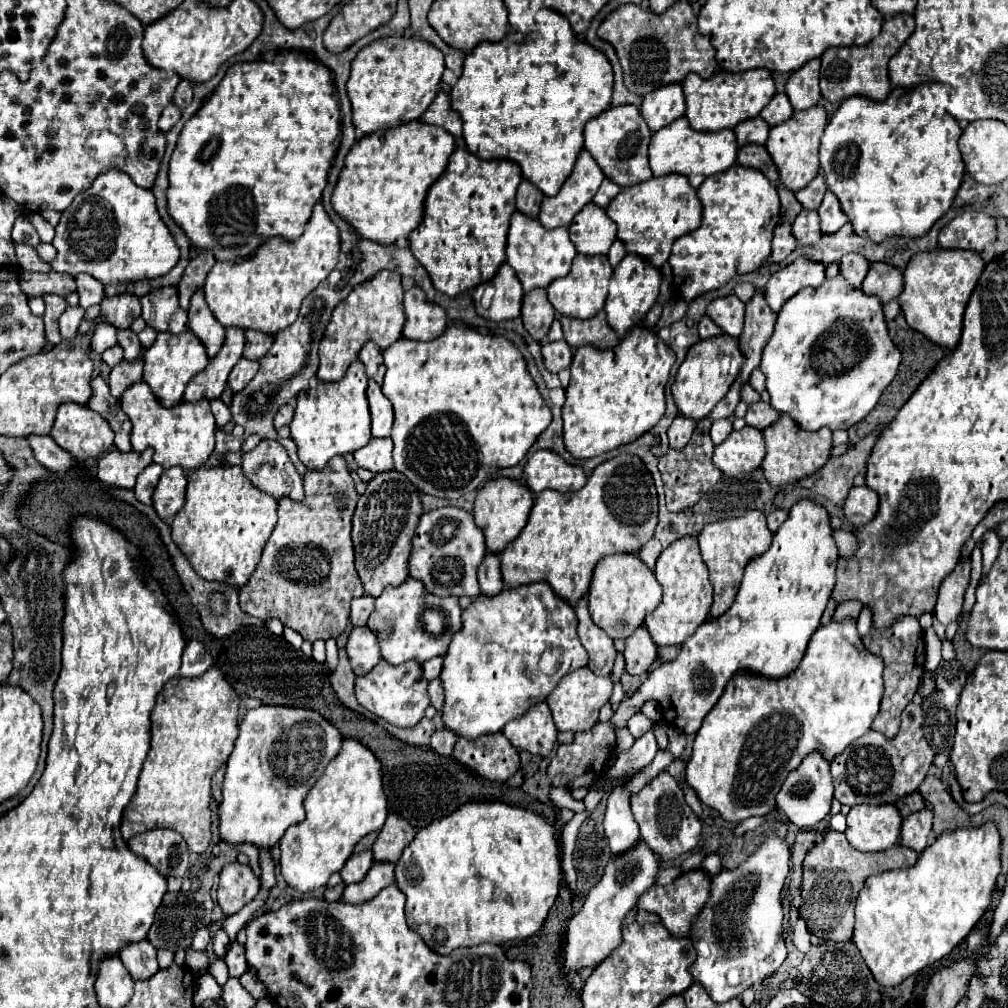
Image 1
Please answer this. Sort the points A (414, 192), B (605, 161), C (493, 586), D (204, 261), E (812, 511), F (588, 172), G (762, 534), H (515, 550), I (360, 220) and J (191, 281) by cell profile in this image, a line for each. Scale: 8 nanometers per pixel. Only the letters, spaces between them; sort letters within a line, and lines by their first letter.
A I
B
C
D J
E
F
G
H

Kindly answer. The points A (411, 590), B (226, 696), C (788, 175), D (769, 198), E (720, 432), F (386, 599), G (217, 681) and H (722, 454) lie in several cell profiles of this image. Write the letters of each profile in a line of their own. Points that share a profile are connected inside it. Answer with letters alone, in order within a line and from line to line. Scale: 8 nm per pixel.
A F
B G
C
D
E
H

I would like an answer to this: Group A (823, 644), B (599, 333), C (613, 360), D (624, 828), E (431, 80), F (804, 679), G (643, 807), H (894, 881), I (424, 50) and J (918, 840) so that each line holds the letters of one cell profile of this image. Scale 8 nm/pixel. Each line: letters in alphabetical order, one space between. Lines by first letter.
A F
B
C
D
E I
G
H
J

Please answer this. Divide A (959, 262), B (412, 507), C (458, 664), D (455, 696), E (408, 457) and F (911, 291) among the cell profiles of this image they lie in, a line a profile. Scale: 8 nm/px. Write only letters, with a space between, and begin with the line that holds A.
A F
B
C D
E

